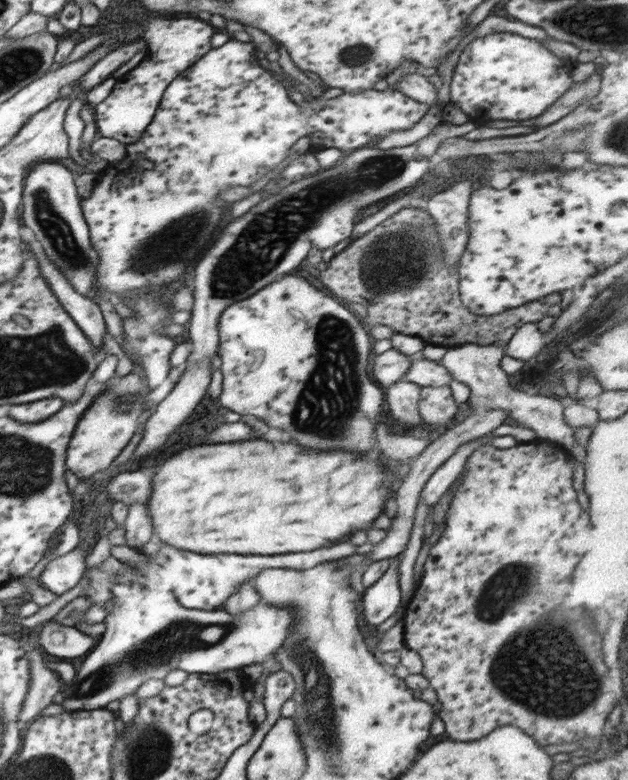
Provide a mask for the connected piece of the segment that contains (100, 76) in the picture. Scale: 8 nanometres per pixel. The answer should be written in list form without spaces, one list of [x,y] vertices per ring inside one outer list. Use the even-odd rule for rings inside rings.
[[[139,39],[132,44],[122,44],[108,57],[104,57],[95,66],[75,84],[77,93],[85,94],[86,91],[91,91],[94,87],[103,83],[106,79],[118,69],[122,64],[132,60],[134,54],[138,54],[140,50],[146,50],[146,41]]]

